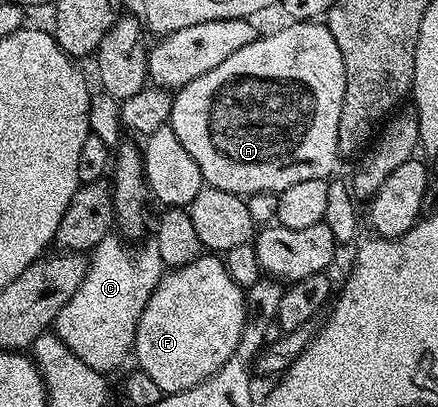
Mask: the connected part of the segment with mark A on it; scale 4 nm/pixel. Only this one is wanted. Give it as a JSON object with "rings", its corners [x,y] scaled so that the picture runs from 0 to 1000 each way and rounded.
{"rings":[[[724,49],[717,54],[667,54],[662,69],[667,74],[630,74],[614,93],[603,88],[587,88],[575,101],[573,113],[553,118],[534,138],[507,147],[507,157],[498,157],[498,167],[489,167],[479,177],[470,177],[466,192],[452,197],[434,197],[429,211],[420,211],[393,243],[393,285],[388,307],[400,329],[411,332],[416,344],[416,364],[425,364],[434,373],[434,383],[447,388],[452,413],[466,425],[468,450],[482,452],[489,462],[507,462],[509,467],[537,467],[541,472],[573,472],[580,467],[628,467],[632,472],[662,462],[662,452],[680,452],[680,442],[726,442],[749,432],[758,418],[758,388],[774,391],[779,386],[776,366],[772,364],[772,285],[776,283],[776,233],[790,226],[790,177],[781,170],[776,157],[776,130],[772,128],[772,108],[753,88],[753,69],[742,61],[737,52]]]}

